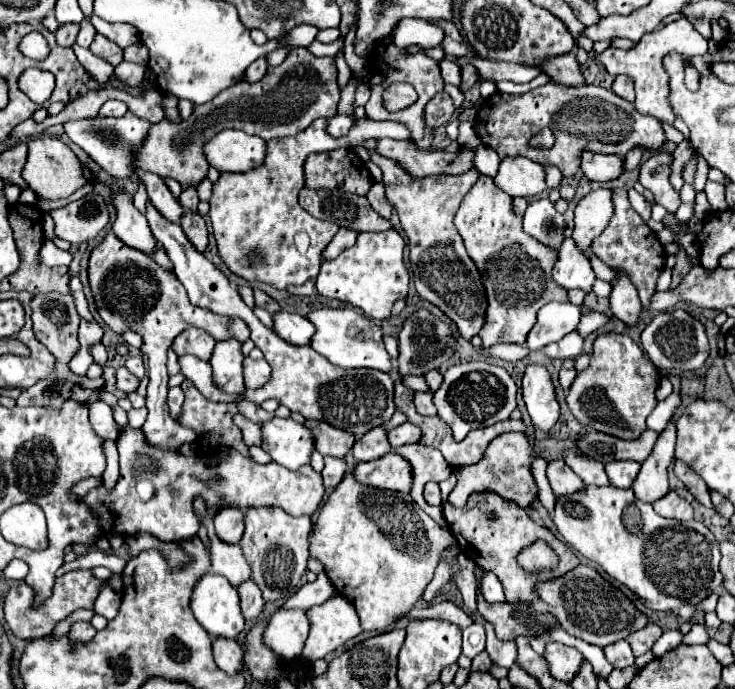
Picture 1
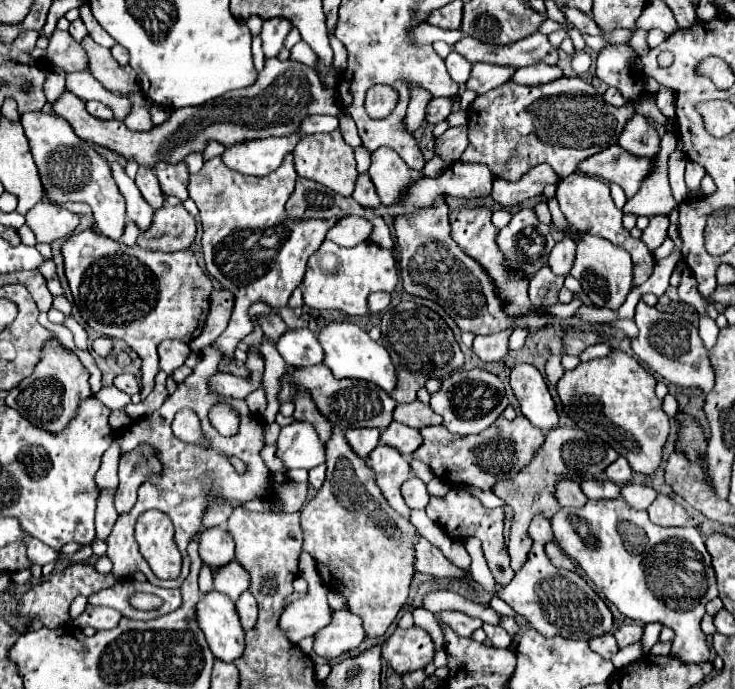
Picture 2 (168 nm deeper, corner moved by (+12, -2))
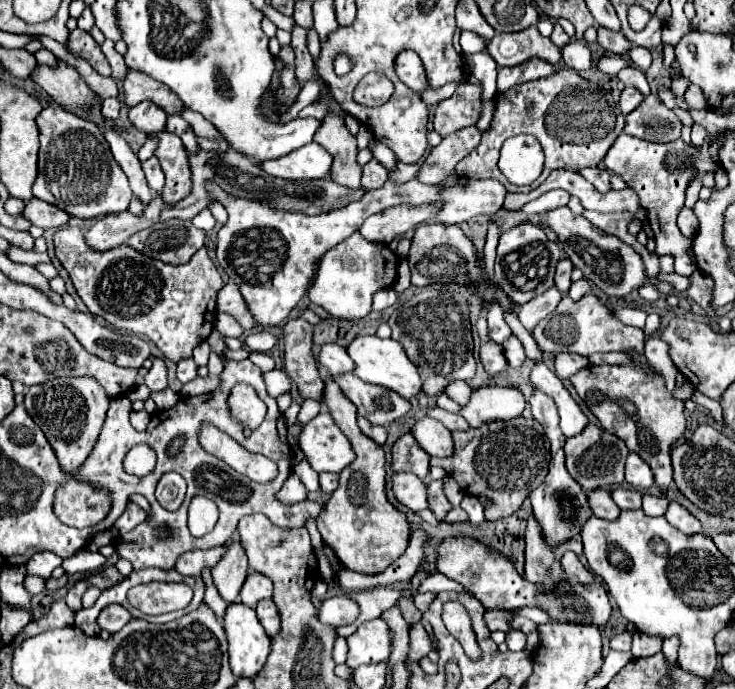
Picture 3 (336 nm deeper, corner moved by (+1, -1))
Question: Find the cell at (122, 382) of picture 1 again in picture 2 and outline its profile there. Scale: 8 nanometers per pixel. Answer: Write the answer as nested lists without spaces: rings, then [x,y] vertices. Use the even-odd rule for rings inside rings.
[[[122,372],[122,374],[118,374],[116,378],[114,378],[114,386],[118,388],[118,390],[122,390],[122,392],[126,392],[126,394],[136,394],[140,388],[138,388],[138,382],[136,382],[136,378],[132,376],[132,374],[126,374],[126,372]]]

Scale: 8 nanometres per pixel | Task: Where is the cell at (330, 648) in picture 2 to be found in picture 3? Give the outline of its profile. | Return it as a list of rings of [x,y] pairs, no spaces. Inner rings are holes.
[[[373,619],[347,637],[349,643],[349,655],[347,665],[351,669],[357,669],[365,663],[381,663],[389,659],[391,653],[391,633],[389,625],[383,619]]]

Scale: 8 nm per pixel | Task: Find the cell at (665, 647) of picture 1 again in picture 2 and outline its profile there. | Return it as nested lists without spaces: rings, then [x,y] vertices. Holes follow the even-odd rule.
[[[636,642],[636,644],[630,644],[630,646],[622,648],[622,650],[612,658],[612,662],[614,662],[614,666],[620,670],[620,668],[624,668],[624,666],[632,664],[634,660],[640,660],[642,656],[644,656],[642,642]]]

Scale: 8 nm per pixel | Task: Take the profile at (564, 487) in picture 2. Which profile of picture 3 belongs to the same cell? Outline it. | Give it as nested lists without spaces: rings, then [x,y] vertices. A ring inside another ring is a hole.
[[[597,489],[589,493],[589,501],[591,501],[591,509],[593,515],[599,519],[607,519],[607,521],[615,521],[621,513],[621,509],[615,505],[611,491],[609,489]]]

